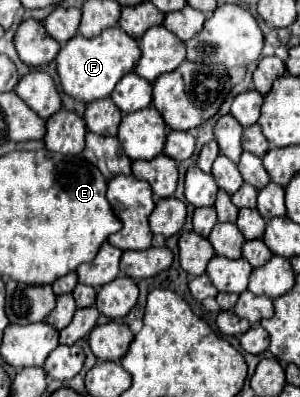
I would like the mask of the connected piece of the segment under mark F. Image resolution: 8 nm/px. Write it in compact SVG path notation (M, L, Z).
M120 27L104 29L98 37L86 39L84 35L72 37L68 43L62 45L56 57L56 71L60 77L62 91L74 97L76 101L90 103L96 99L106 99L114 91L120 77L130 73L140 59L138 41L124 33Z

